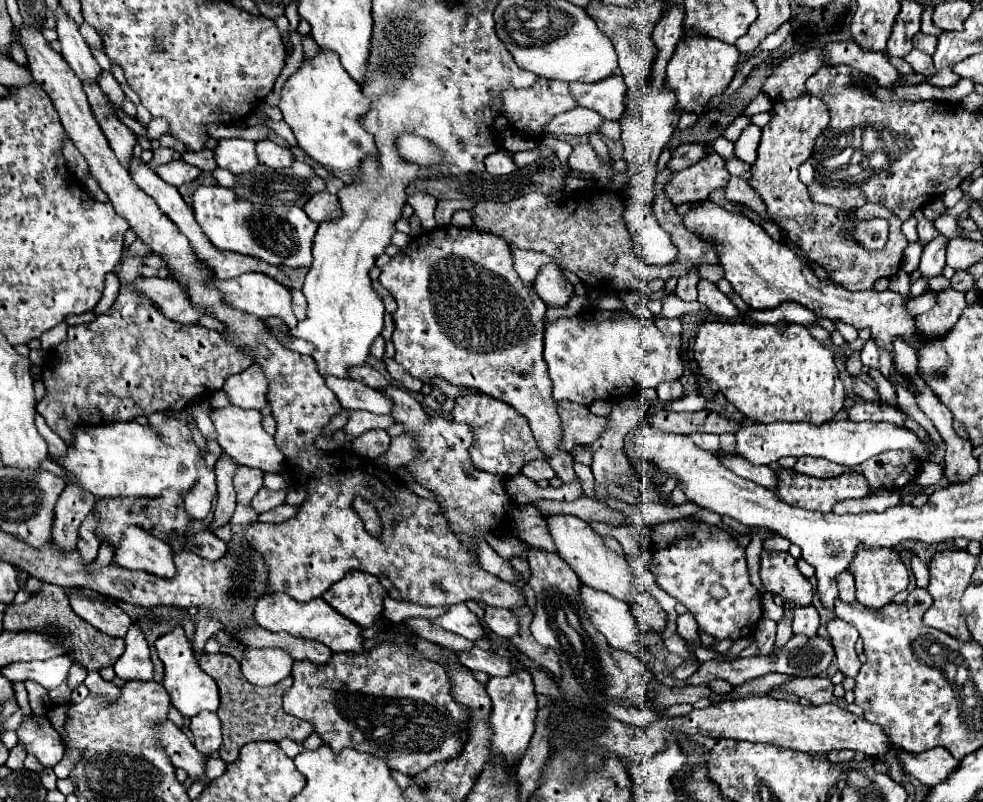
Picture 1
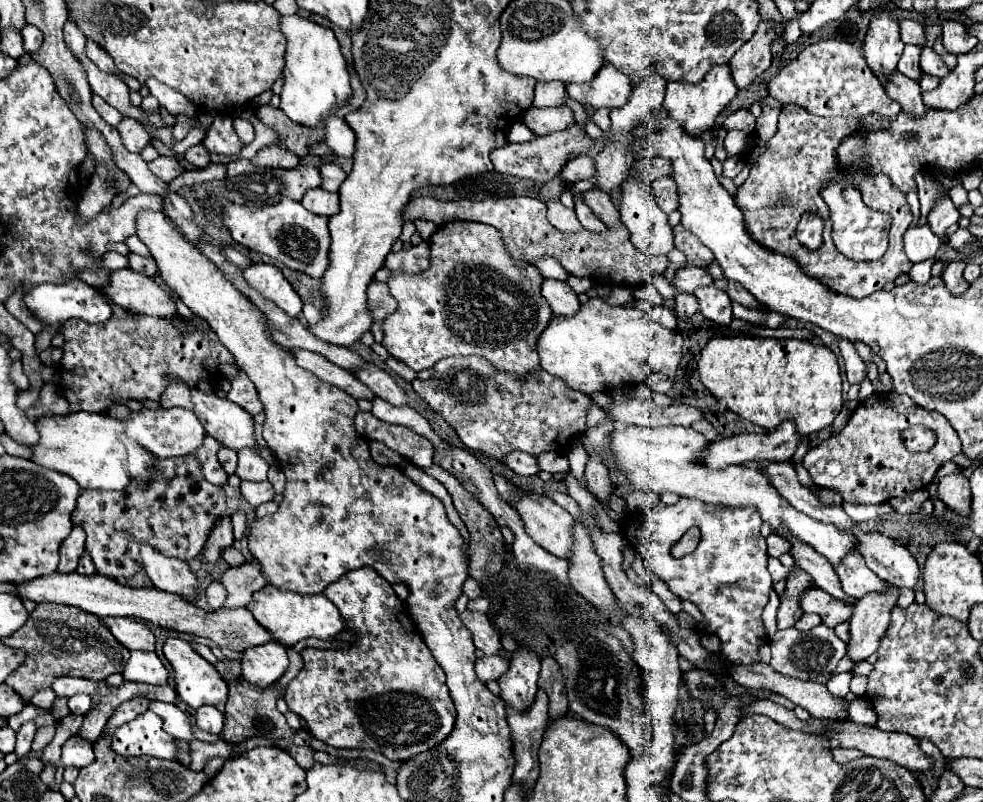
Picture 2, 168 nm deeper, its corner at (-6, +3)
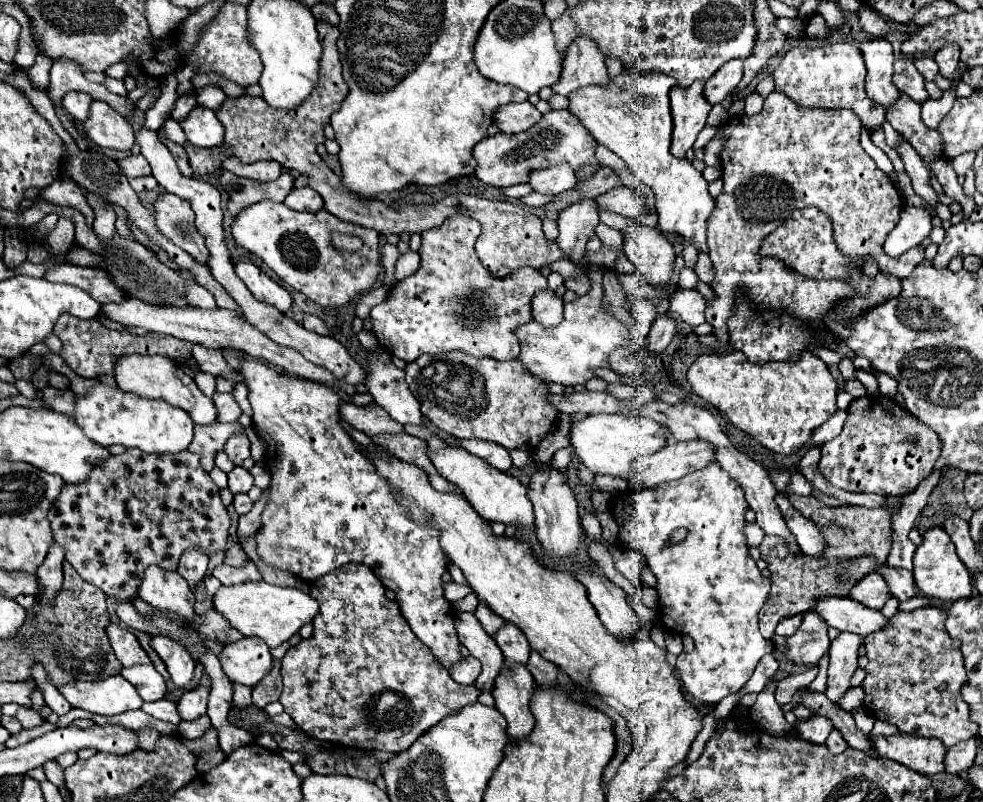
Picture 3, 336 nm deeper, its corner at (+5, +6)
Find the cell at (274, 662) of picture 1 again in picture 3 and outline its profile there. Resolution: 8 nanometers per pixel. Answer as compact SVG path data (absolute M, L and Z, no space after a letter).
M243 637L225 645L219 653L223 671L233 683L255 687L271 671L271 653L267 643L257 637Z

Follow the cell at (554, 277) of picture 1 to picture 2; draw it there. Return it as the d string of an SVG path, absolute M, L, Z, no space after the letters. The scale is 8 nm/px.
M544 278L542 296L550 304L554 316L572 316L580 308L578 294L570 288L568 282L560 282L554 278Z

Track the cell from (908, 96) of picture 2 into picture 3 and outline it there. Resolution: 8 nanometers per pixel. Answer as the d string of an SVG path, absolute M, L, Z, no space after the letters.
M901 93L899 101L887 111L887 121L895 131L911 141L925 163L943 157L943 139L939 137L939 131L927 129L923 125L921 105L911 101L911 97L907 97L905 93Z

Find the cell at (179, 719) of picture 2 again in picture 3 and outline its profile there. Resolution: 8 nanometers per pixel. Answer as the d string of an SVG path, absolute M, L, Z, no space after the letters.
M121 675L107 677L105 681L75 681L65 687L59 687L61 695L79 709L97 713L97 715L119 715L131 709L139 709L143 699L135 687Z

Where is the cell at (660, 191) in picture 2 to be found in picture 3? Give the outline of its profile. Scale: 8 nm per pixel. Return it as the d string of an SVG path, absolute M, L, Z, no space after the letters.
M617 187L617 189L611 189L603 195L599 195L595 199L597 203L597 209L599 211L611 211L611 213L619 213L623 217L631 217L631 219L637 219L641 217L645 211L645 205L643 205L643 197L641 197L641 191L639 189L631 189L631 187Z

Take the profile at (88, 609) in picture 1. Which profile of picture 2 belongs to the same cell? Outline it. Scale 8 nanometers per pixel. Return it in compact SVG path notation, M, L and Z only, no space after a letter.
M118 618L102 622L110 628L112 636L128 650L154 650L154 634L146 624L134 618Z

